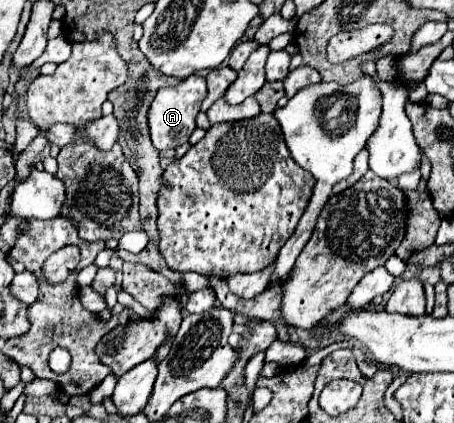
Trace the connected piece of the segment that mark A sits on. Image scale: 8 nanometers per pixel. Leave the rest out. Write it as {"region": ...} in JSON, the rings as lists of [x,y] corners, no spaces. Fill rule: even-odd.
{"region":[[[193,74],[189,78],[185,78],[183,82],[179,82],[177,86],[167,86],[161,88],[151,106],[149,106],[149,136],[153,146],[161,152],[161,150],[169,150],[169,148],[177,148],[181,144],[185,144],[191,136],[191,132],[195,130],[195,116],[201,108],[201,102],[207,96],[207,86],[205,86],[205,78],[199,74]]]}

